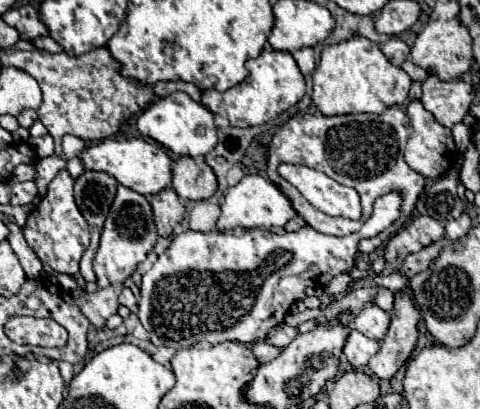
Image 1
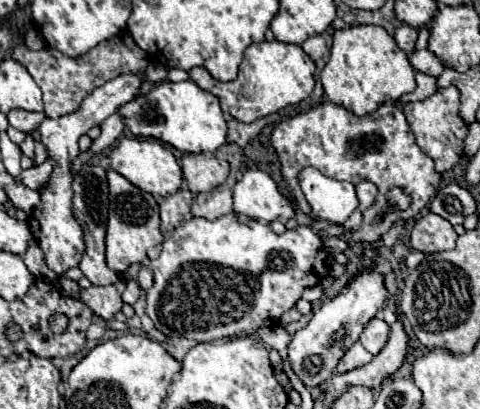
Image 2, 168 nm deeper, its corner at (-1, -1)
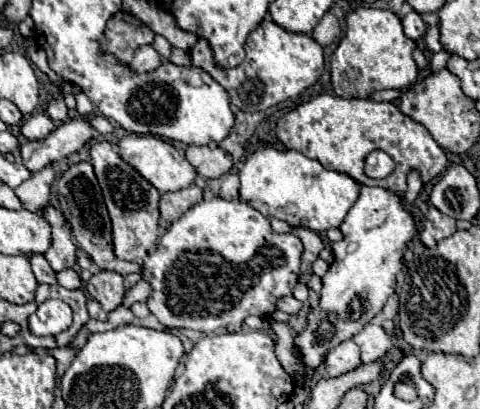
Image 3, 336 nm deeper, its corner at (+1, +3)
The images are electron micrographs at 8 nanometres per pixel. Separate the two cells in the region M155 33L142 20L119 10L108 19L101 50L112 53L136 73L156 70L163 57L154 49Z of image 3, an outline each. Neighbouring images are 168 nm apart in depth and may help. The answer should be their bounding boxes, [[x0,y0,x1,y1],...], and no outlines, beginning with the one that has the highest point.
[[101,10,155,62],[129,43,163,73]]

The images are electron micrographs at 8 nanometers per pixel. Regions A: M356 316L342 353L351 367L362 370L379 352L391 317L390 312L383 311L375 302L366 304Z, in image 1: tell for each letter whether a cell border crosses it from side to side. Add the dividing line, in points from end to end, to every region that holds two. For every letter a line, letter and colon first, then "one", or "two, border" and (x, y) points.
A: two, border (354, 329), (368, 336), (381, 342)

